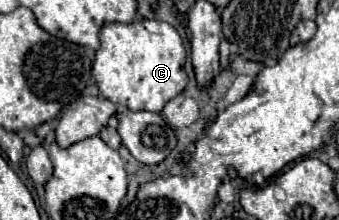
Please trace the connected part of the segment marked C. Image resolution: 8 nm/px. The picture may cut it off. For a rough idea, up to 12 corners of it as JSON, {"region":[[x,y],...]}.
{"region":[[101,30],[93,76],[129,110],[161,112],[189,82],[177,30]]}

